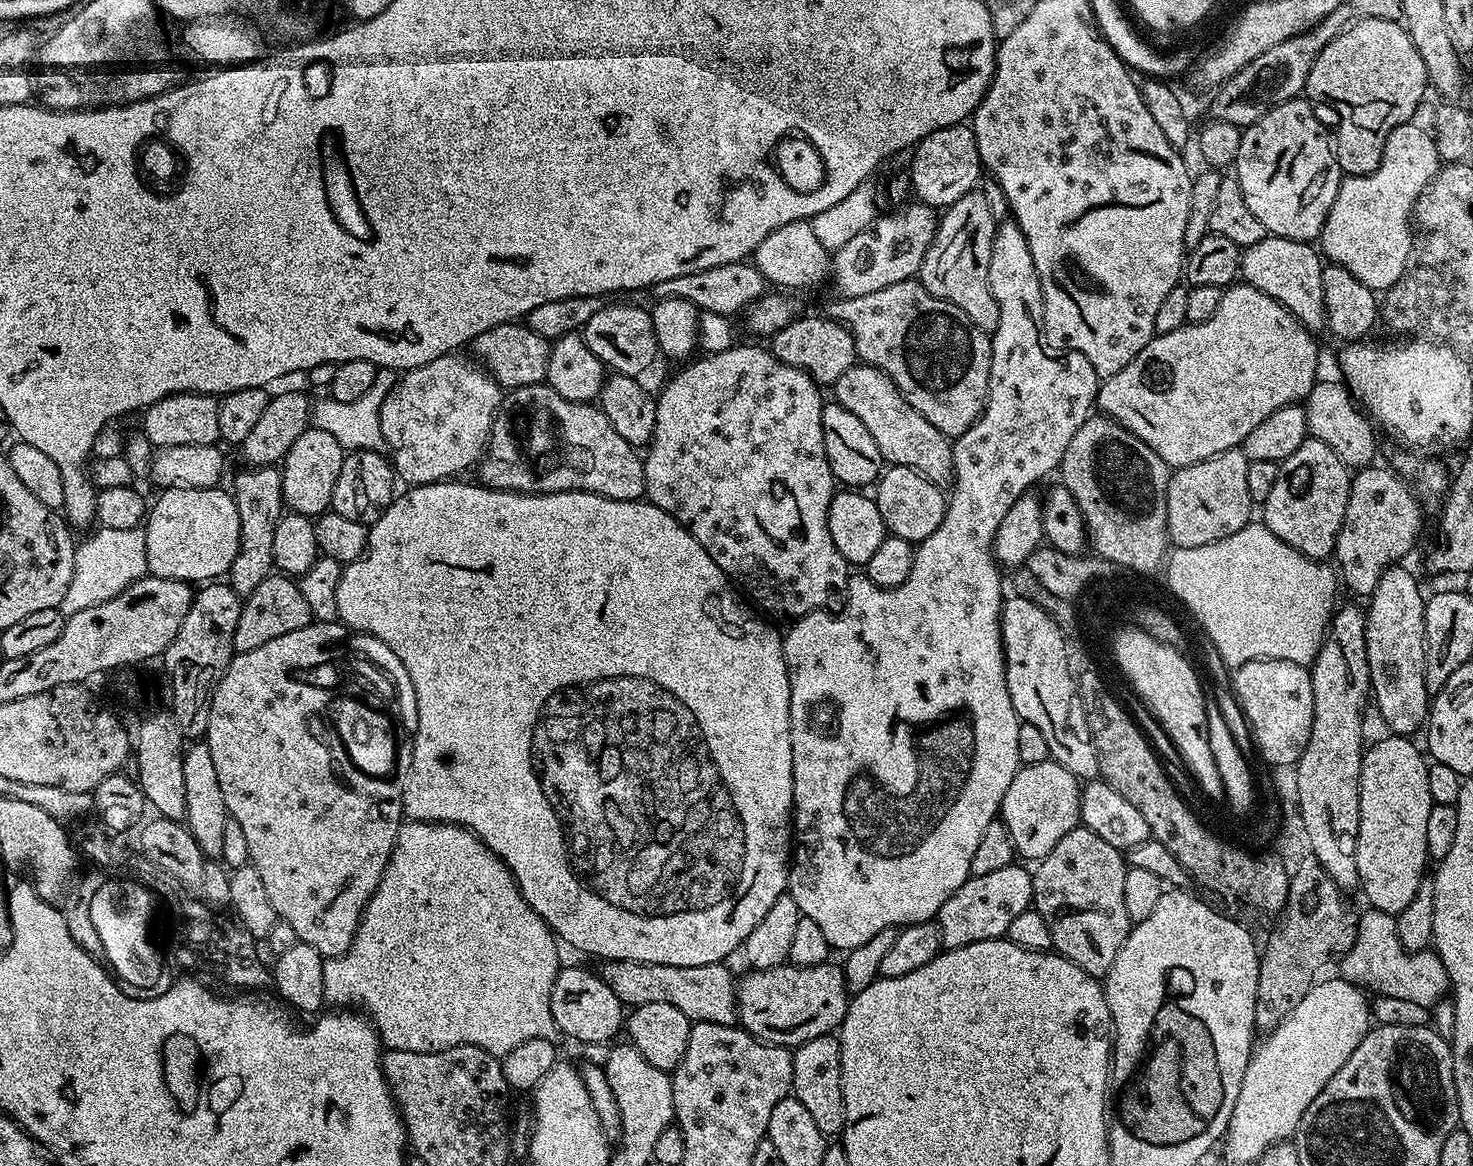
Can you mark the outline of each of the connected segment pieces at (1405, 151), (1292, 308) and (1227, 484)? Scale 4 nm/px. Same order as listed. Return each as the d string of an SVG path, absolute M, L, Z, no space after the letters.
M1411 122L1400 124L1394 130L1390 130L1388 132L1388 137L1386 138L1384 157L1380 159L1380 165L1370 174L1366 174L1365 176L1344 176L1343 179L1341 179L1340 185L1338 186L1338 194L1334 198L1334 206L1330 206L1330 214L1326 214L1326 222L1322 226L1322 230L1320 231L1320 235L1318 237L1319 251L1323 253L1323 255L1327 257L1331 263L1342 266L1346 270L1350 270L1350 274L1354 274L1354 278L1358 278L1358 282L1362 282L1362 286L1371 288L1372 291L1377 294L1387 292L1388 289L1395 286L1398 281L1405 279L1407 272L1404 271L1407 270L1408 259L1412 256L1412 228L1414 232L1412 219L1414 216L1416 201L1419 200L1422 193L1427 190L1429 184L1432 183L1433 178L1436 177L1436 174L1440 171L1441 167L1442 161L1440 159L1439 152L1436 149L1436 141L1433 139L1432 132L1420 130Z
M1266 234L1261 240L1254 242L1254 246L1243 249L1240 276L1243 283L1254 286L1262 290L1262 294L1277 300L1290 314L1297 316L1309 332L1316 334L1326 324L1322 294L1325 265L1320 264L1320 260L1322 261L1321 253L1311 243Z
M1231 448L1222 454L1211 456L1208 460L1185 468L1177 468L1169 475L1166 490L1166 522L1168 523L1168 539L1176 548L1206 546L1210 542L1221 540L1242 530L1250 523L1253 519L1254 505L1246 483L1246 470L1249 463L1248 456L1243 450Z

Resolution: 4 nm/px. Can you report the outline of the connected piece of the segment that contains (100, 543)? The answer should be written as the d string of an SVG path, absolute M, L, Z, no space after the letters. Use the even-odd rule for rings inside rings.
M97 527L93 536L82 539L76 545L74 558L74 574L70 578L70 586L66 586L66 598L62 598L60 611L65 617L78 614L78 610L86 610L89 606L98 606L98 602L106 602L114 598L126 586L140 580L148 572L146 562L146 538L143 527L134 530L110 530Z

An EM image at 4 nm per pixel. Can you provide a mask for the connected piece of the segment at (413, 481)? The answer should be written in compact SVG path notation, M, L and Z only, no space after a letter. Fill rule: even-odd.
M464 354L434 358L426 366L405 371L382 402L384 442L405 485L438 484L459 477L459 472L479 465L485 455L502 389L475 359L460 355Z

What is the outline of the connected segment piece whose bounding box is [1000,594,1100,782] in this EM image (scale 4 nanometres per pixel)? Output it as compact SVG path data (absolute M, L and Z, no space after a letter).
M1009 595L1005 599L1004 606L1000 610L1000 637L1004 643L1004 666L1006 668L1006 686L1010 690L1010 702L1014 702L1014 710L1021 721L1026 724L1038 726L1039 732L1046 738L1046 746L1051 759L1057 760L1062 766L1066 766L1066 770L1070 770L1070 774L1074 774L1077 780L1081 782L1091 782L1100 776L1100 767L1098 766L1098 754L1096 748L1092 745L1092 735L1090 734L1090 726L1088 719L1084 713L1084 704L1080 701L1080 689L1078 680L1071 676L1069 667L1067 666L1067 654L1070 651L1069 645L1066 643L1065 636L1059 632L1058 626L1048 617L1046 613L1035 605L1034 602L1027 601L1026 598Z

